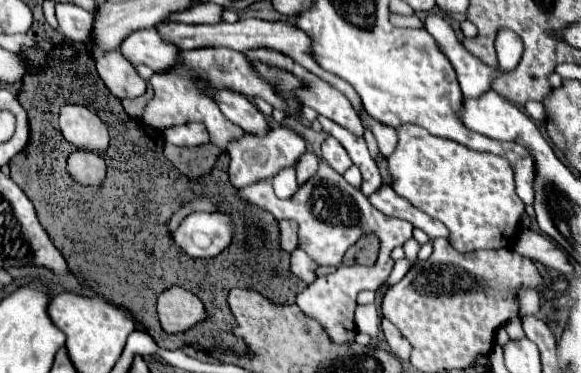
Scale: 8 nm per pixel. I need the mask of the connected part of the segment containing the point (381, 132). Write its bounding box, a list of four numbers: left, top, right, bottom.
[362,109,396,157]

